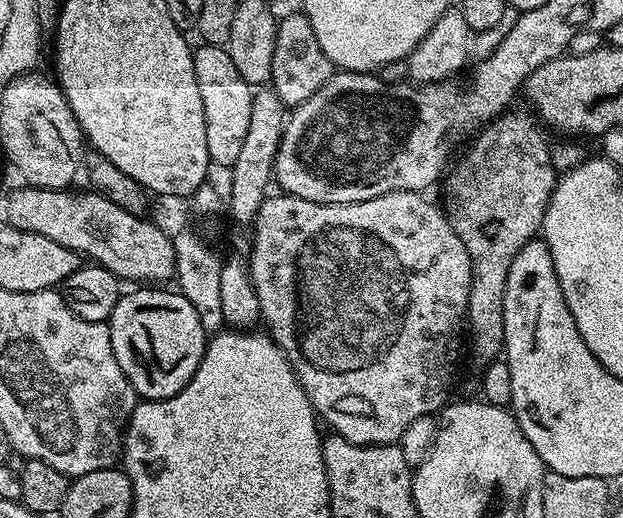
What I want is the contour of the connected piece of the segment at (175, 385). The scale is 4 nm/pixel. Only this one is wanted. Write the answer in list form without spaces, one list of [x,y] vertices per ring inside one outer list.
[[[137,288],[134,294],[129,292],[122,293],[120,300],[115,304],[115,312],[111,312],[107,323],[109,335],[111,336],[111,348],[115,348],[115,360],[119,360],[119,368],[123,368],[123,376],[127,376],[127,380],[135,388],[138,396],[145,400],[156,400],[158,398],[170,398],[175,396],[191,379],[195,376],[195,372],[199,368],[199,364],[205,355],[205,347],[207,345],[207,333],[202,324],[199,322],[199,315],[195,312],[195,308],[191,306],[191,302],[187,300],[180,292],[165,290],[169,288]]]

